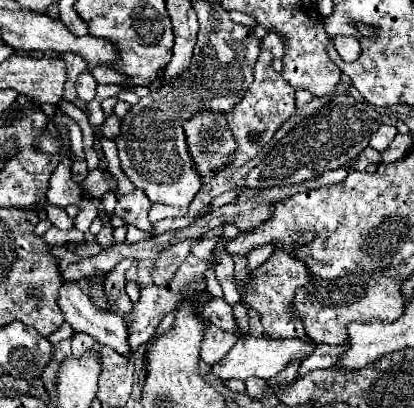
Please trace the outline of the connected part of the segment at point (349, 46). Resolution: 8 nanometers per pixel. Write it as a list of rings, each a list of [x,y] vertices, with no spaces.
[[[337,37],[331,41],[335,49],[339,51],[341,59],[345,61],[355,61],[359,57],[359,41],[355,37]]]

